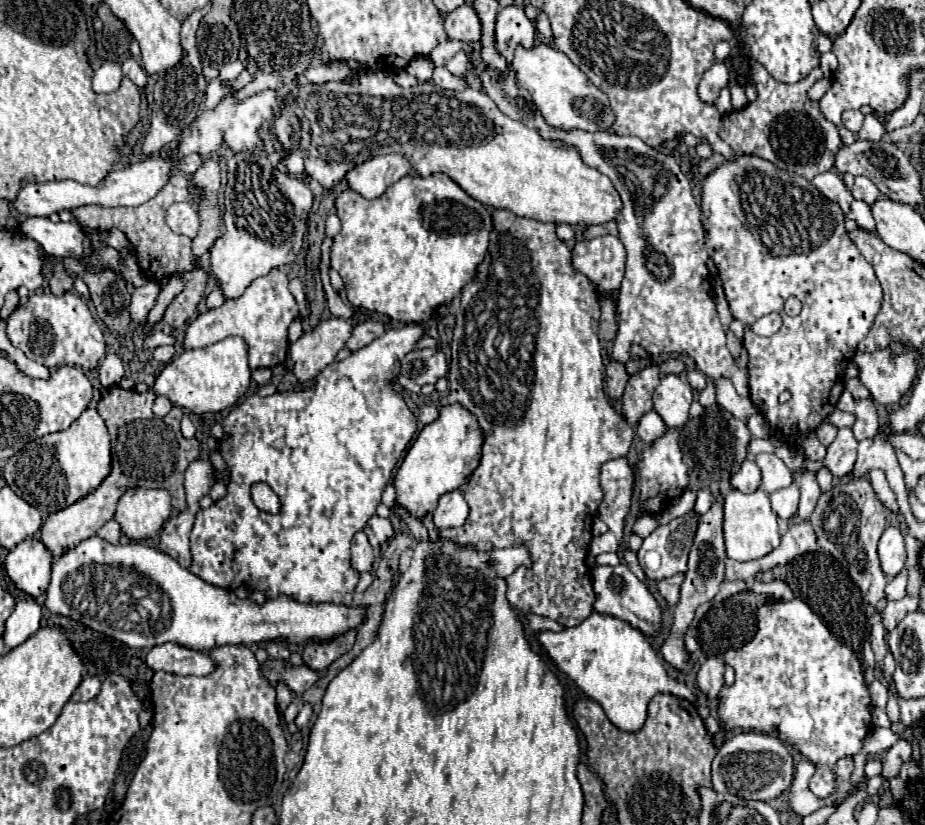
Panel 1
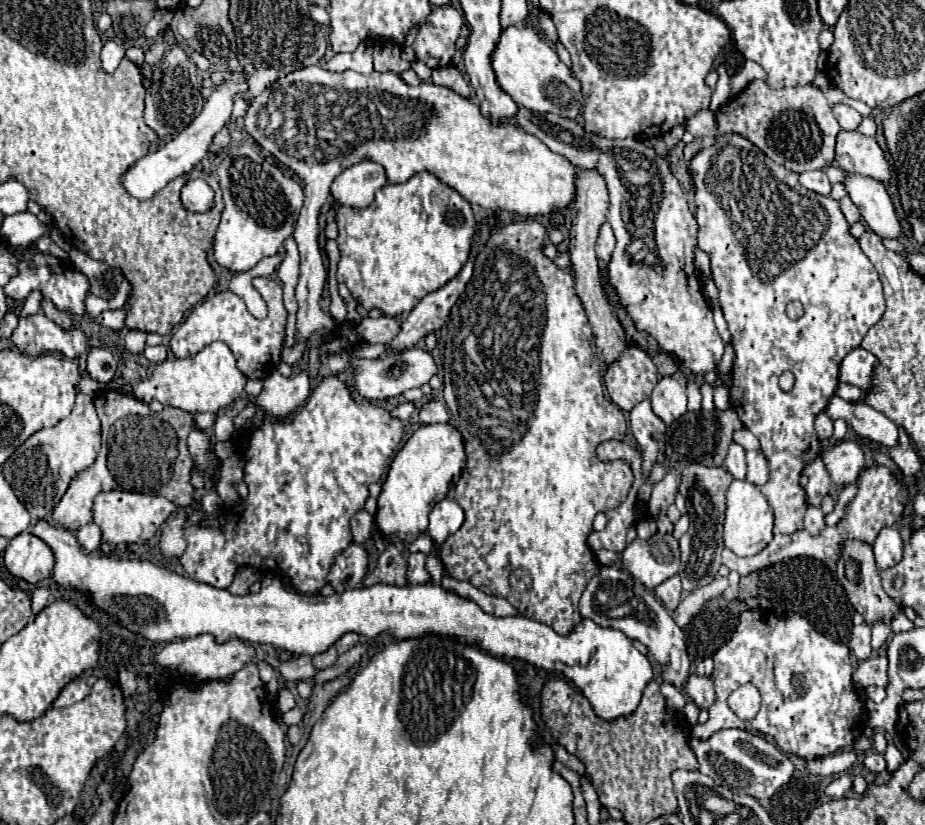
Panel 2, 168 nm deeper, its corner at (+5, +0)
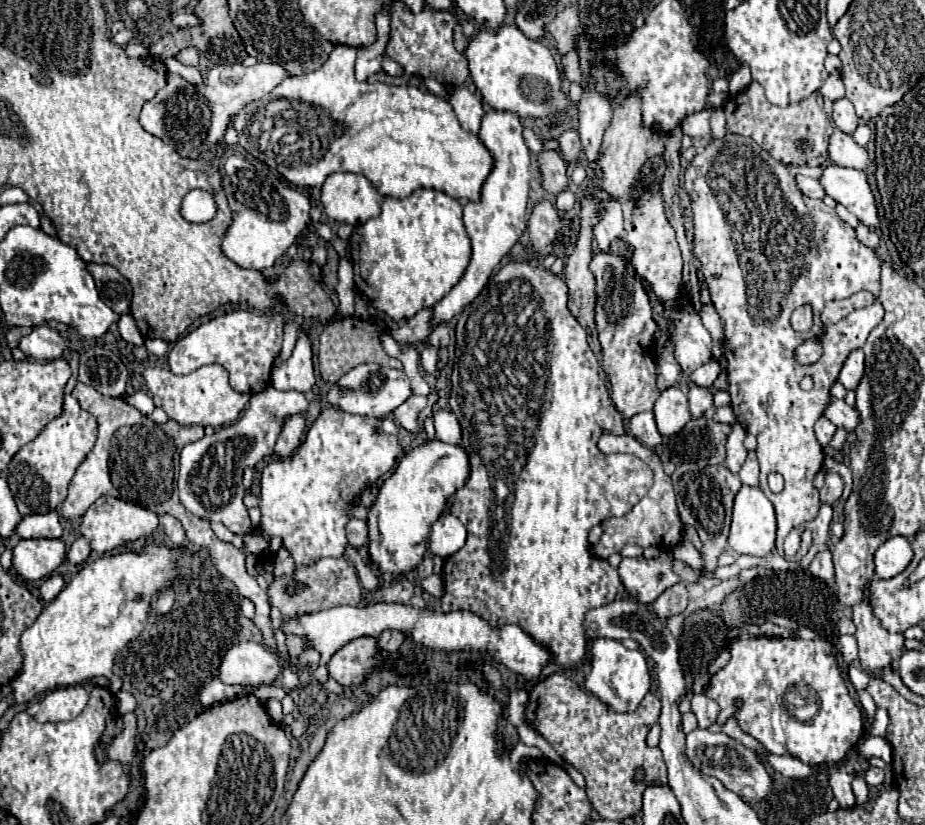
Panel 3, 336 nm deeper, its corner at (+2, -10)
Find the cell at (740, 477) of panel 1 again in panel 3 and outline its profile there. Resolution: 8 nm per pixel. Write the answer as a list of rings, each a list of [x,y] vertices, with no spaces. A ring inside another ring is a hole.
[[[734,422],[732,430],[728,434],[728,442],[726,442],[726,468],[730,472],[738,472],[742,462],[746,460],[746,448],[744,448],[744,438],[746,438],[746,430]]]

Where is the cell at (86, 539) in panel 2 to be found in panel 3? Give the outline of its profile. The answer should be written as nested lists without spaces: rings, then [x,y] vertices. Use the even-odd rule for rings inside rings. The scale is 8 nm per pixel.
[[[76,538],[74,540],[74,544],[70,546],[70,550],[68,550],[68,554],[66,554],[66,560],[70,562],[70,564],[84,564],[88,558],[90,558],[90,544],[86,542],[86,538]]]

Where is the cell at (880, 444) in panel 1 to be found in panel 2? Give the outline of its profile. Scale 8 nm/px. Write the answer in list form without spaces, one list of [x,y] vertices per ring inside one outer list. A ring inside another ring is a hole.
[[[859,440],[843,442],[829,452],[823,452],[823,460],[827,460],[827,470],[831,472],[831,480],[837,486],[855,484],[857,474],[865,466],[863,444]]]

